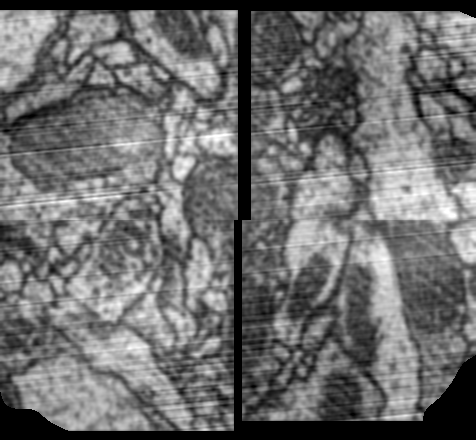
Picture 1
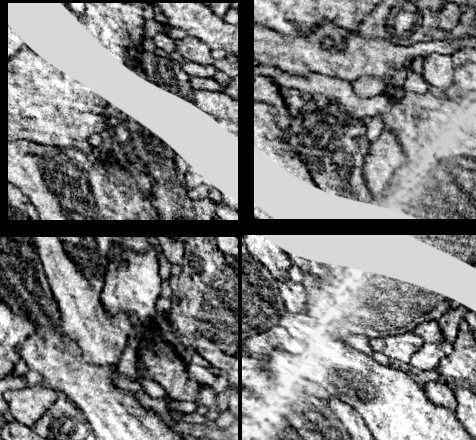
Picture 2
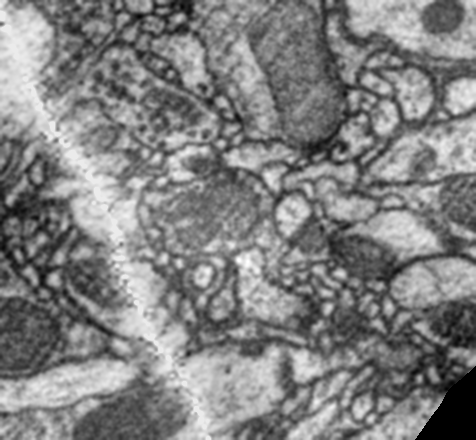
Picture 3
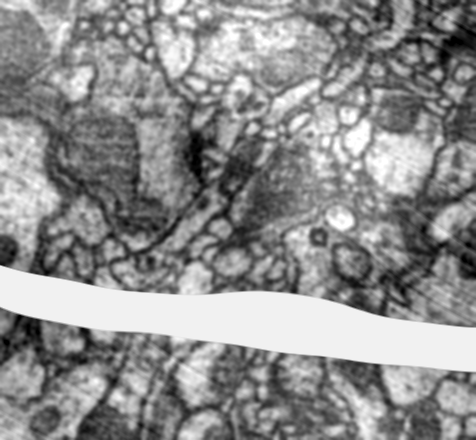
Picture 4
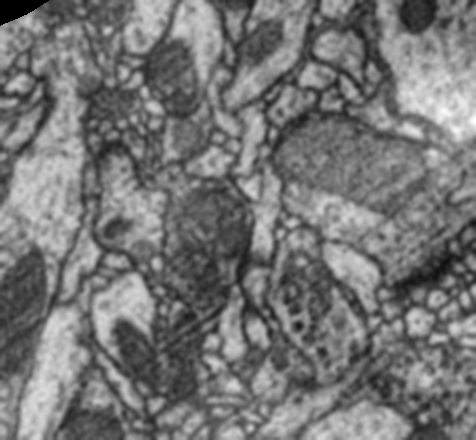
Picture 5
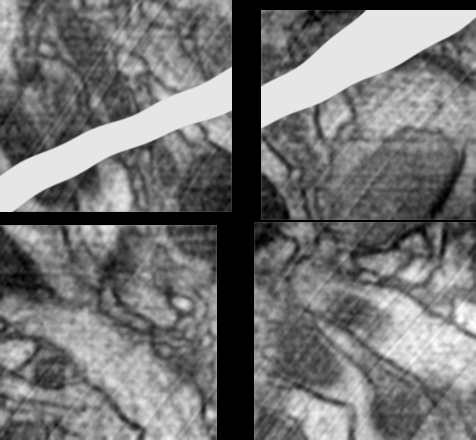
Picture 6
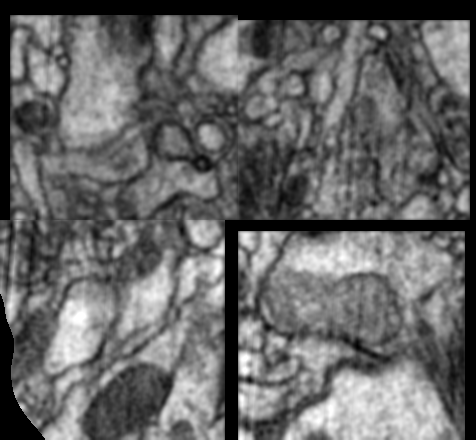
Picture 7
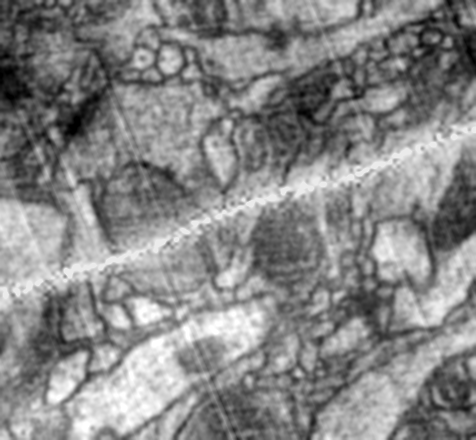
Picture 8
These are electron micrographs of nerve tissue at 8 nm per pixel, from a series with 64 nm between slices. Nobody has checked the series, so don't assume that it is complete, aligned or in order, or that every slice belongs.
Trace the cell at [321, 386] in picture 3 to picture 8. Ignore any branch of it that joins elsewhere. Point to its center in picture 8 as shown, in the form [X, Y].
[458, 422]

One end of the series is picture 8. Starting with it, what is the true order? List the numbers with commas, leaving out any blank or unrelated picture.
8, 2, 6, 1, 5, 3, 7, 4

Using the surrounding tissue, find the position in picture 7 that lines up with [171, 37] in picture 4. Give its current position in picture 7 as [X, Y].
[436, 214]

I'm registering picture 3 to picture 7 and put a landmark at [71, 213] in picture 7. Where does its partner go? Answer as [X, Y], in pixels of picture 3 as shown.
[334, 366]

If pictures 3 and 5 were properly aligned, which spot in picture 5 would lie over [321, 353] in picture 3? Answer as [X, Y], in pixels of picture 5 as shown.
[72, 125]

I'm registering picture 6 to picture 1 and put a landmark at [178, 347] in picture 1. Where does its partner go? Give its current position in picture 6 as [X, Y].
[134, 6]

